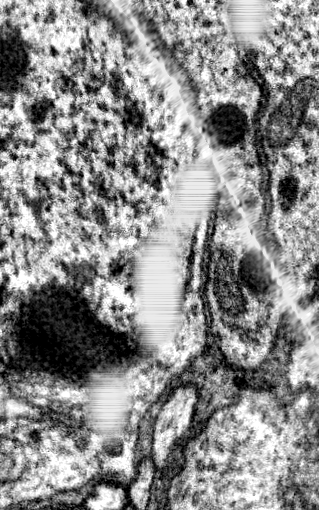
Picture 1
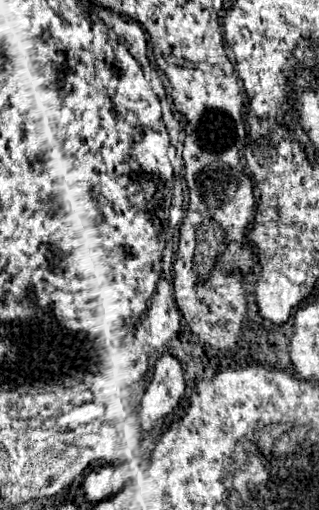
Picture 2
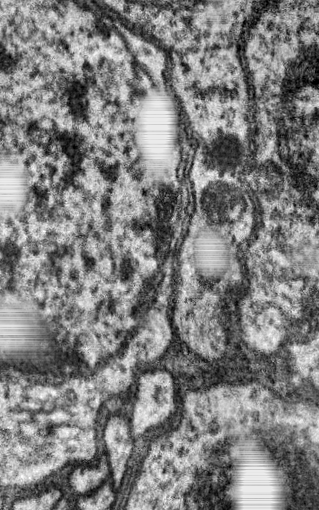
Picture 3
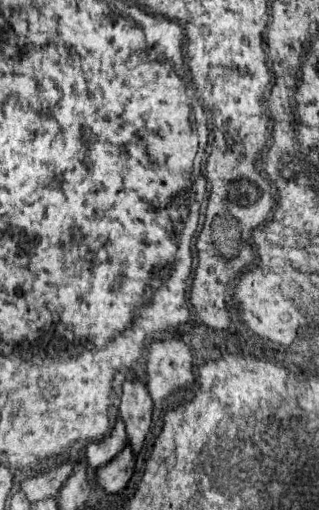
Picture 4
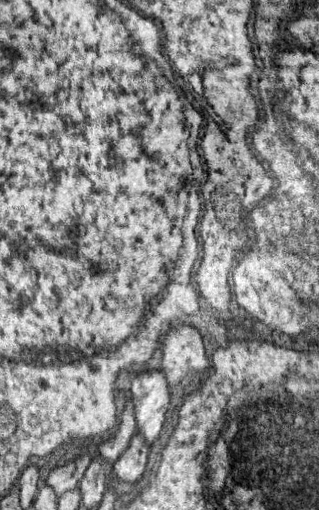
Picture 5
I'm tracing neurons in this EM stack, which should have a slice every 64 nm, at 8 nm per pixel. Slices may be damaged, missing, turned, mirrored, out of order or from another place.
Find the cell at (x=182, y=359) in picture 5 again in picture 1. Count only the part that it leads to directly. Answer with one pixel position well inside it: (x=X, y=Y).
(x=175, y=417)

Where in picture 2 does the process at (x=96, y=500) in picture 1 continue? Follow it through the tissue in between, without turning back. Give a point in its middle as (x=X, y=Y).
(x=104, y=482)

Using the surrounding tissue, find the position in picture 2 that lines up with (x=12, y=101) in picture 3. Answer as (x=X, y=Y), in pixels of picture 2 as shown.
(x=4, y=103)

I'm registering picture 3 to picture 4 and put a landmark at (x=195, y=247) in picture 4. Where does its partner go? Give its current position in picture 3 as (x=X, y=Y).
(x=178, y=259)

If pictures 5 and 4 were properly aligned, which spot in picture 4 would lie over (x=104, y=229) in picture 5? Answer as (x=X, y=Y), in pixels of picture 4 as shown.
(x=103, y=219)

